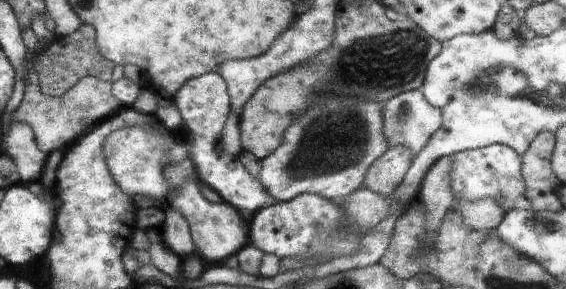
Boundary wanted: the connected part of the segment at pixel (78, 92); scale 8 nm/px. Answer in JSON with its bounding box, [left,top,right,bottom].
[16,76,122,155]

